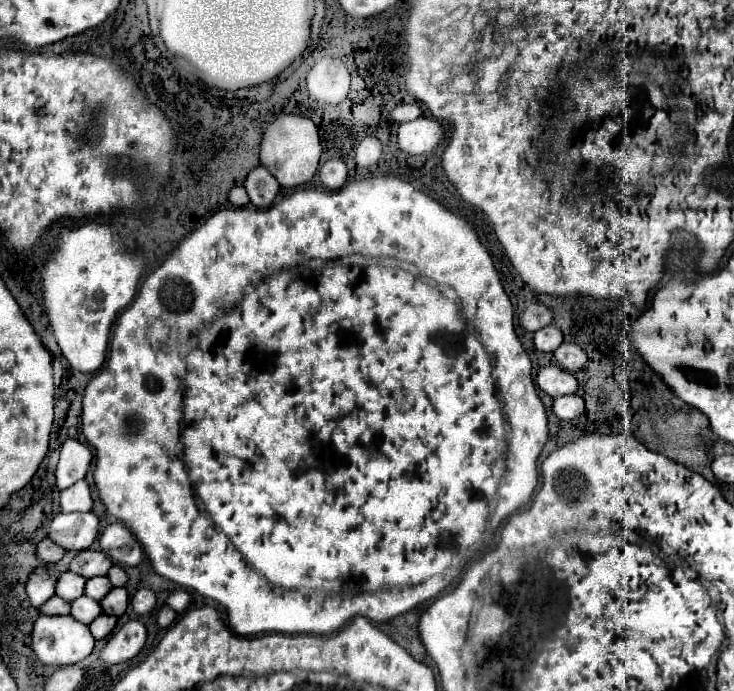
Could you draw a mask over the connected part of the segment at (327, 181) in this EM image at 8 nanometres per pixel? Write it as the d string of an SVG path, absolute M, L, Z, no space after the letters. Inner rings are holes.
M339 158L327 160L321 166L321 170L319 170L319 178L321 178L321 182L323 182L323 186L327 190L339 190L345 184L345 180L347 180L347 166L345 166L345 162L339 160Z

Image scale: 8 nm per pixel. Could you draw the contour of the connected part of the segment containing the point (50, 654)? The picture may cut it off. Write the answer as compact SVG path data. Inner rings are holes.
M39 616L31 632L31 648L47 666L71 666L85 660L95 638L89 626L71 616Z

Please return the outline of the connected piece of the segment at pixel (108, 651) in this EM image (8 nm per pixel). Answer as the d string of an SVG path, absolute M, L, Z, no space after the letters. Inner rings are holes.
M129 620L121 624L107 640L99 658L105 664L121 664L135 658L147 640L147 628L141 620Z

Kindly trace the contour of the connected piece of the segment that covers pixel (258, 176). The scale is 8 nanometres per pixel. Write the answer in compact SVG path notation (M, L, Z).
M257 166L249 172L245 180L245 188L251 204L257 208L271 206L275 196L279 194L279 182L275 182L275 178L267 172L265 166Z

